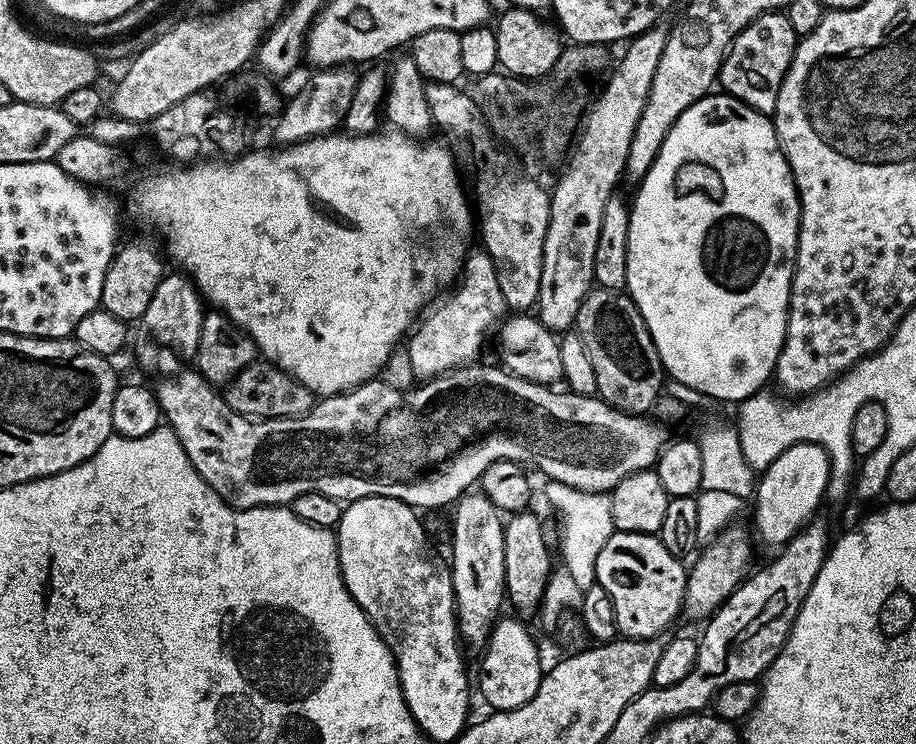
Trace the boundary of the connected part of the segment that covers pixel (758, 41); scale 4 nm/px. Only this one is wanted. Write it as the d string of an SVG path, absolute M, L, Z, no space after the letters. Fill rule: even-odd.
M783 11L763 12L732 40L720 67L718 84L727 95L746 102L762 115L771 117L778 106L778 90L790 70L798 37Z

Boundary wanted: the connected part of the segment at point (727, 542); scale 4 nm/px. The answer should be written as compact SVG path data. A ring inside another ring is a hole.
M735 526L725 528L705 548L708 549L700 557L698 557L699 555L695 557L695 560L697 559L696 565L688 572L688 584L684 587L684 606L682 609L685 617L688 615L690 619L700 620L699 622L707 621L712 613L728 599L728 595L748 579L754 568L752 556L748 553L748 532L744 528L735 528Z

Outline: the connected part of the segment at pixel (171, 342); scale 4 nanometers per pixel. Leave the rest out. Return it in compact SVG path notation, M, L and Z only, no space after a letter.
M165 274L158 282L158 290L154 290L154 298L150 298L150 306L146 306L146 314L138 322L140 333L135 333L136 356L144 368L157 368L160 374L168 374L177 367L176 356L195 357L198 350L200 327L204 321L205 309L200 308L202 297L196 291L191 276L187 274Z

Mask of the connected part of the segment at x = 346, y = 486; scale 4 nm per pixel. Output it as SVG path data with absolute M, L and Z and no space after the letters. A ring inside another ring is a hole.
M473 362L463 364L460 368L451 368L449 372L435 376L432 380L417 383L407 391L383 382L359 384L348 392L339 392L337 396L325 396L317 399L316 405L305 416L295 416L294 418L257 420L251 416L238 414L228 405L227 399L221 393L219 396L216 393L219 391L195 370L189 370L189 372L177 371L175 374L165 375L161 379L164 381L158 386L155 385L154 391L167 427L172 428L174 434L178 434L194 470L198 470L202 479L226 503L231 504L237 510L261 506L288 506L291 505L294 498L298 498L298 494L306 494L307 492L321 492L341 502L351 502L358 498L370 498L371 496L398 498L402 502L411 504L417 510L440 508L443 504L452 506L479 481L487 468L494 466L494 462L499 460L515 460L517 464L525 466L532 463L534 467L541 468L545 472L545 477L549 481L557 480L559 483L565 483L566 486L577 488L580 491L611 493L612 489L618 486L618 482L622 482L622 478L626 478L635 472L651 469L655 465L656 459L660 457L660 451L663 450L666 443L665 425L663 423L657 422L644 414L619 412L617 408L610 407L604 400L600 399L599 395L579 396L567 390L556 392L560 390L553 390L546 384L535 384L529 380L523 380L521 376L514 376L503 367L495 366L496 368L491 368L488 364L480 363Z

